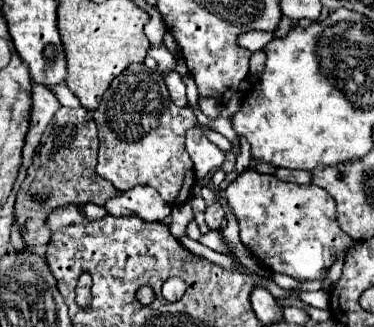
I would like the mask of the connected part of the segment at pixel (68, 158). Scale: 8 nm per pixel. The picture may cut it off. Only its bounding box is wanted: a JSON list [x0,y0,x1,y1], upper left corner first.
[16,107,122,245]

